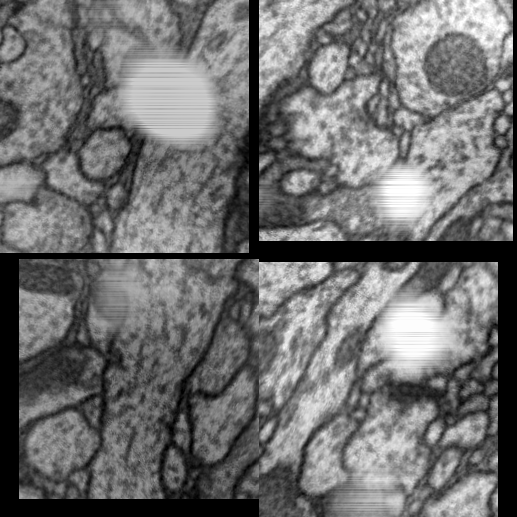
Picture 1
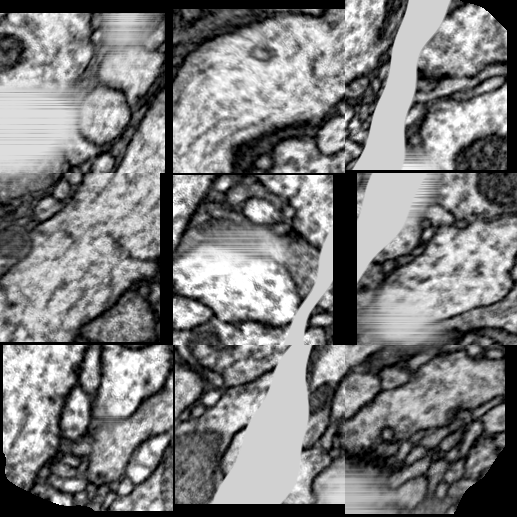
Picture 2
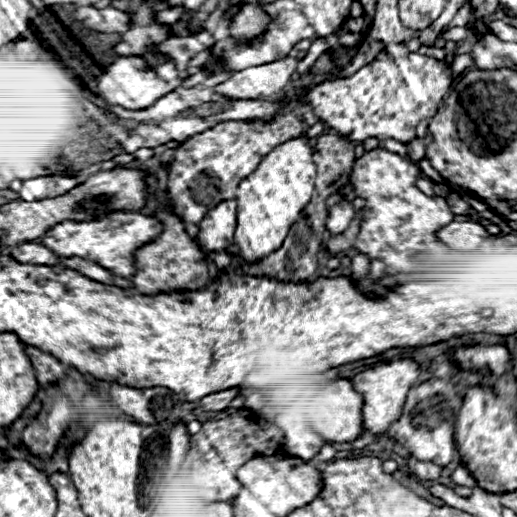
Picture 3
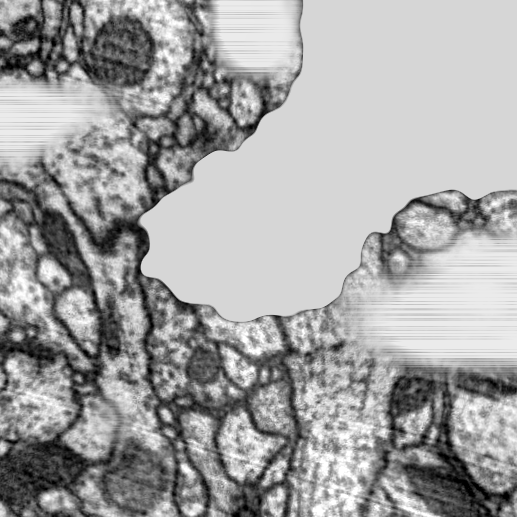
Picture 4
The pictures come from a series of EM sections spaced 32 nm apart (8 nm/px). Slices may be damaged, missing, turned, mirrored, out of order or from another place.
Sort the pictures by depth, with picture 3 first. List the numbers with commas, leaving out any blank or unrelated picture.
3, 2, 1, 4

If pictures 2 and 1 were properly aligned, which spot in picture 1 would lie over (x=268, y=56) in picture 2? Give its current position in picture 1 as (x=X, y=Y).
(x=220, y=40)

